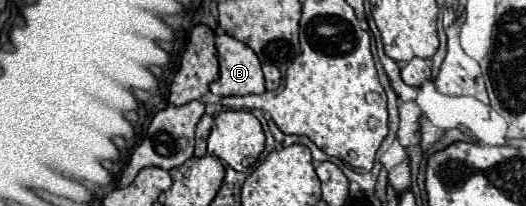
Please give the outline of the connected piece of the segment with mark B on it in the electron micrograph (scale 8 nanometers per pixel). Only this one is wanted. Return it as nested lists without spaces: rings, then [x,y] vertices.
[[[217,35],[219,79],[211,83],[211,93],[217,97],[265,93],[261,63],[251,47],[231,35]]]

